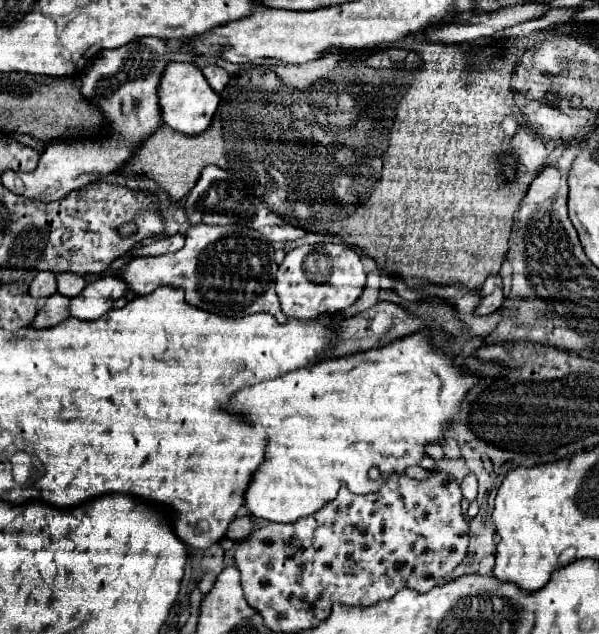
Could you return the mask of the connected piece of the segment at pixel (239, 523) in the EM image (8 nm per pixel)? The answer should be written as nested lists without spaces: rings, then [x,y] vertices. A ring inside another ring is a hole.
[[[242,516],[242,518],[234,520],[234,524],[228,528],[226,536],[232,538],[232,540],[242,540],[244,536],[248,536],[250,530],[254,530],[254,518],[252,516]]]

